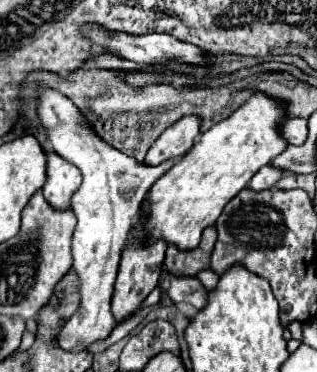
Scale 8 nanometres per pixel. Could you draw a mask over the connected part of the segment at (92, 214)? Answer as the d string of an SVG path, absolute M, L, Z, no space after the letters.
M41 84L37 86L37 92L39 92L37 114L39 114L39 120L45 128L47 140L51 142L53 150L59 156L63 156L67 162L75 164L83 174L83 182L71 198L71 208L77 216L77 228L73 234L73 248L71 250L73 250L73 270L77 272L77 278L79 278L81 304L79 304L77 312L67 320L67 324L63 326L63 330L59 334L59 346L63 350L83 352L91 342L107 338L111 334L111 330L115 328L115 318L111 314L111 296L115 290L113 286L115 286L115 278L117 278L121 252L127 244L133 218L137 218L137 214L141 210L139 204L143 204L153 182L157 178L161 178L173 164L147 166L145 162L137 162L135 158L131 158L131 156L119 152L117 148L113 148L111 144L107 144L103 138L97 138L95 130L91 130L91 126L87 126L87 122L83 122L83 114L79 114L79 110L75 110L75 104L67 96L59 94L57 90L51 90L49 86L41 86Z

